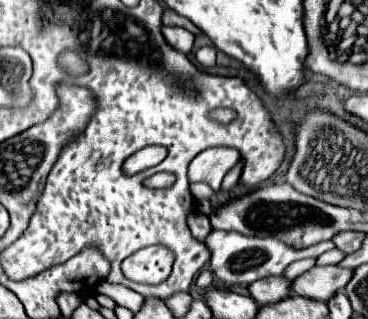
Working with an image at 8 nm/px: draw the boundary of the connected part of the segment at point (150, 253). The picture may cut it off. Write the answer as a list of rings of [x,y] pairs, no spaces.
[[[149,246],[125,260],[123,274],[133,282],[161,284],[173,264],[173,254],[161,246]]]

